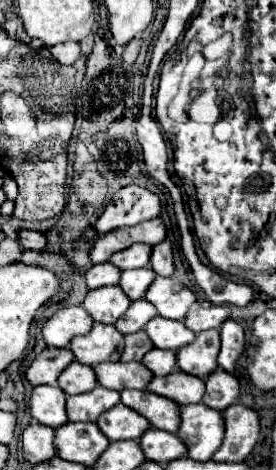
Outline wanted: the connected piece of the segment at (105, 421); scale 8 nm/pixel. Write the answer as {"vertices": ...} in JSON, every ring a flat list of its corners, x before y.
{"vertices":[[117,404,115,408,99,416,97,426,109,440,131,440,131,438,137,440,143,436,149,422,135,410,125,408,123,404]]}

